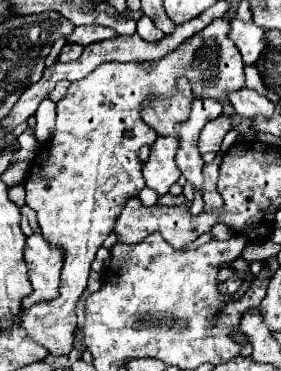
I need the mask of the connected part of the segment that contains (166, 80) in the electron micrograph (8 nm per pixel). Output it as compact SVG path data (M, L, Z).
M221 17L215 19L209 27L201 33L191 37L189 41L181 43L175 51L165 55L159 61L151 61L151 71L145 71L143 63L103 63L91 75L81 81L71 83L67 95L57 103L57 129L55 135L37 151L35 159L31 161L31 179L41 181L25 181L27 189L27 205L37 213L39 229L45 239L65 253L65 263L61 269L61 283L59 283L59 297L51 299L49 303L35 303L29 311L21 311L21 327L25 327L27 335L41 343L49 351L49 355L67 355L73 349L73 331L77 329L75 305L81 293L87 289L87 277L91 271L91 263L95 253L113 231L113 223L121 213L121 207L141 193L145 187L145 179L141 175L143 163L139 161L139 149L143 145L151 145L157 139L157 133L141 119L141 103L151 101L155 97L169 97L175 95L175 81L177 77L185 75L193 87L195 95L223 99L231 91L239 91L245 87L243 75L243 61L241 53L227 37L229 19Z

